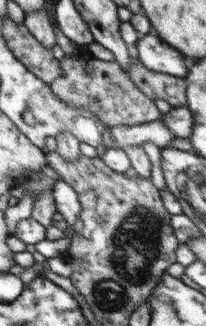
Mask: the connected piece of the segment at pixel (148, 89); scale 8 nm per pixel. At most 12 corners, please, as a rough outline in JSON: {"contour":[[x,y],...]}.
{"contour":[[131,56],[133,84],[155,101],[186,106],[186,81],[153,73]]}

